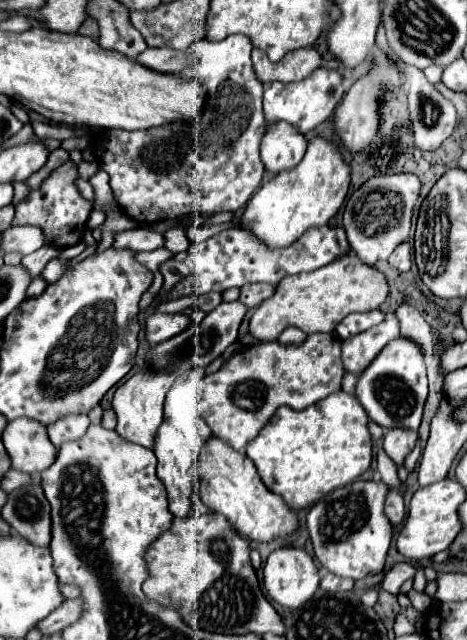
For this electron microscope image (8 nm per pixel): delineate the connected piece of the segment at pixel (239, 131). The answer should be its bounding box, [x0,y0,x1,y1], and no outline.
[92,34,266,224]

